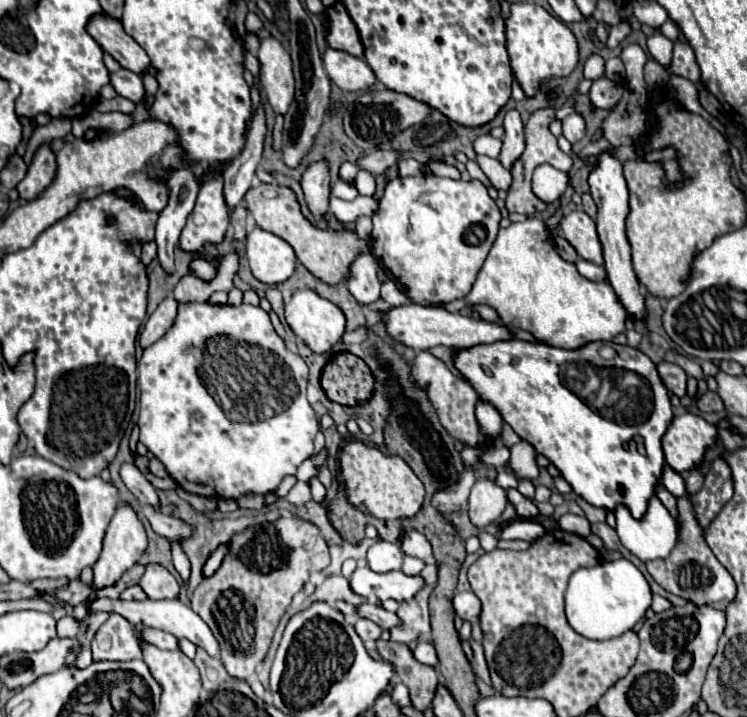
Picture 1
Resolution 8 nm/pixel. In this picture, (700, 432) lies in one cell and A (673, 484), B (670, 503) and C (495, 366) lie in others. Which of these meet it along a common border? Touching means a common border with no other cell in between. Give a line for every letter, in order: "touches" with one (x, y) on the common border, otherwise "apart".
A: touches (674, 470)
B: apart
C: touches (661, 440)

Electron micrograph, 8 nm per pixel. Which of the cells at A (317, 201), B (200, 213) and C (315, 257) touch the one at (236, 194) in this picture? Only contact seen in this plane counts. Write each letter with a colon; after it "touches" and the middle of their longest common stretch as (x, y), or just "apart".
A: apart
B: touches (223, 194)
C: touches (247, 191)

